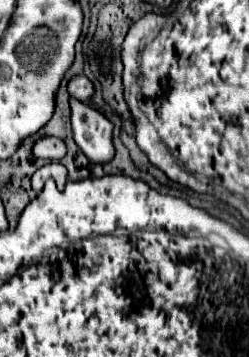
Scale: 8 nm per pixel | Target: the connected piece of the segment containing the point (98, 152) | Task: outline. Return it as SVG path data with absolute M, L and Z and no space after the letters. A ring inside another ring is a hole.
M70 99L74 141L82 153L94 163L106 163L114 157L112 123L94 107Z

